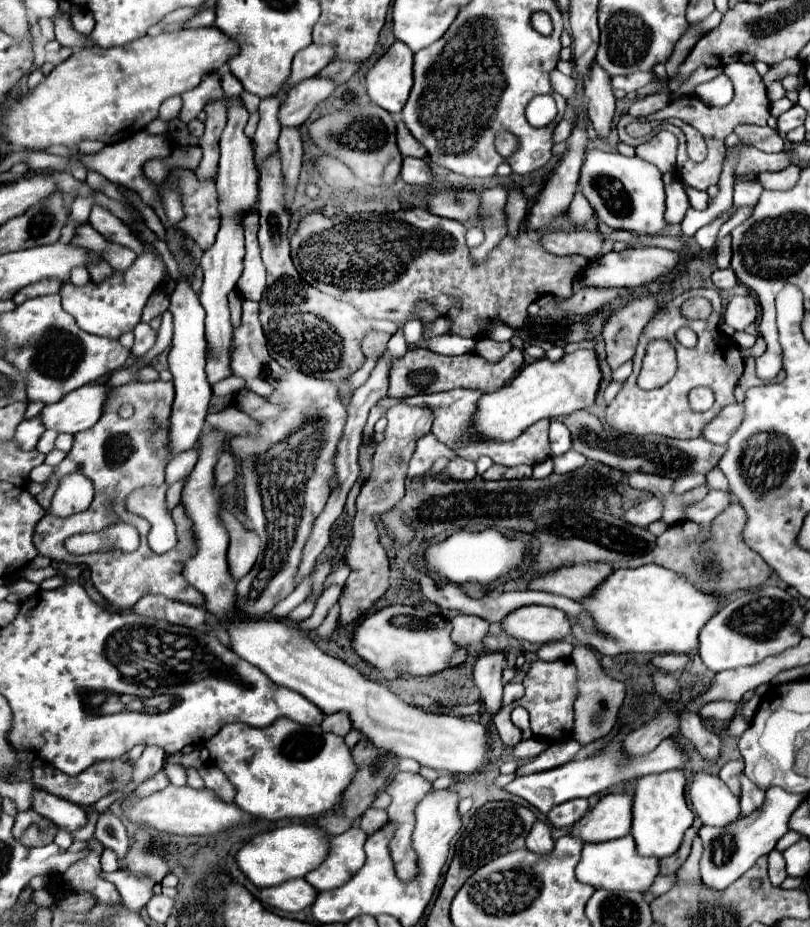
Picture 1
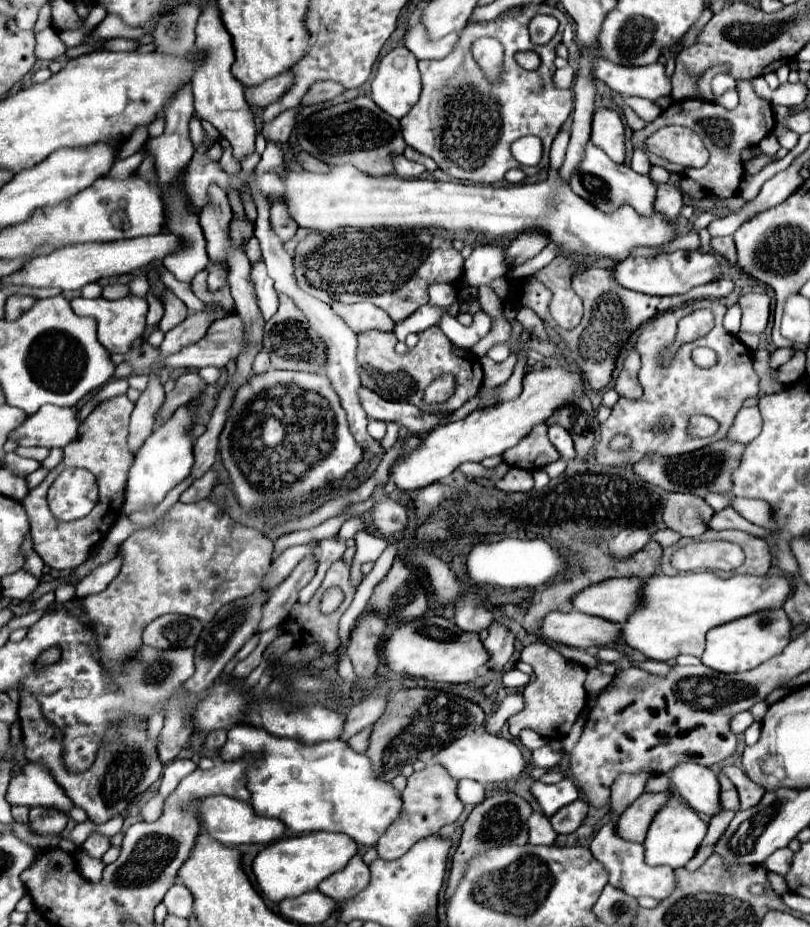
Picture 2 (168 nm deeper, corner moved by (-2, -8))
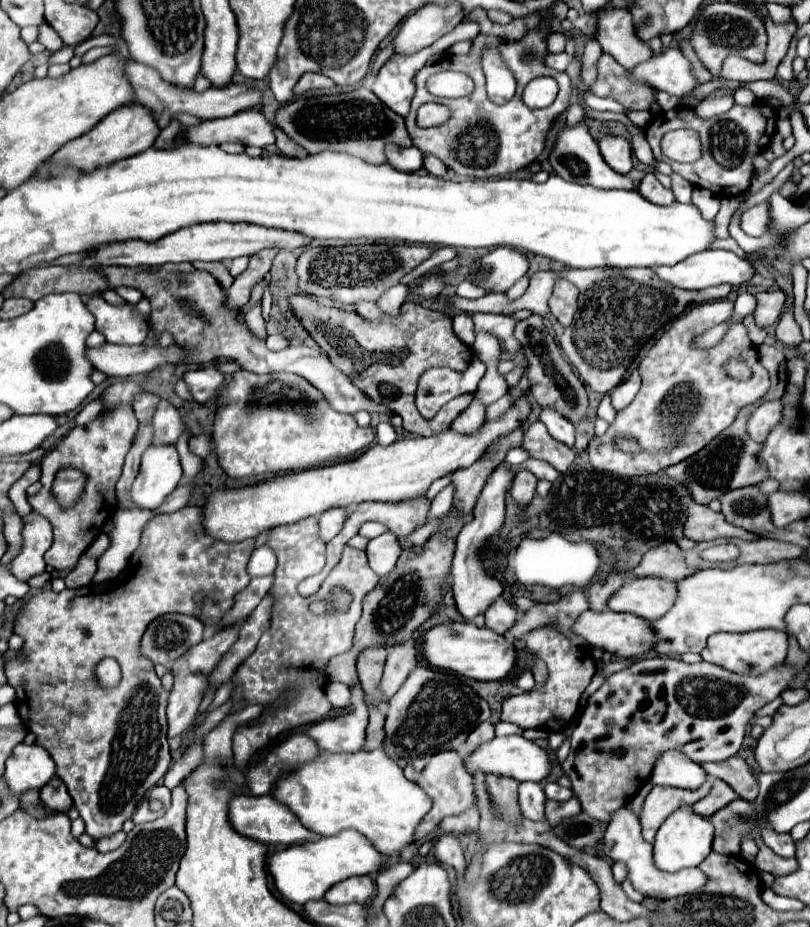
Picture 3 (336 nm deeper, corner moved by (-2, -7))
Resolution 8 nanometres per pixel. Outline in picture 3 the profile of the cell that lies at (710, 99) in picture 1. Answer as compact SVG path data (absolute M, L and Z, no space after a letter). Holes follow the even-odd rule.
M740 88L734 94L734 101L740 105L750 105L757 101L757 97L749 89Z

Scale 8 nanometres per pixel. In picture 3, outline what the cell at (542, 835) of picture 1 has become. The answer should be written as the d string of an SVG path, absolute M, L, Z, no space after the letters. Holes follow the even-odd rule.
M525 781L519 785L521 813L531 821L545 821L545 793L539 783Z

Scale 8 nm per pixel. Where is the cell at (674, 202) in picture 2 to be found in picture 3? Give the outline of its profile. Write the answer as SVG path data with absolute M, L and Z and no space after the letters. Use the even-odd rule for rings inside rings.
M647 173L641 183L639 183L639 193L649 199L651 203L657 203L657 205L671 205L675 203L675 195L671 189L663 187L657 177L653 173Z

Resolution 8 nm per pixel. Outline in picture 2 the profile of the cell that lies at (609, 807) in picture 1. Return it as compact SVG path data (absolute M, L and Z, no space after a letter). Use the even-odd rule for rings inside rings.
M659 792L659 794L641 794L617 820L617 836L623 840L631 842L643 842L647 828L655 816L655 812L667 802L669 792Z

